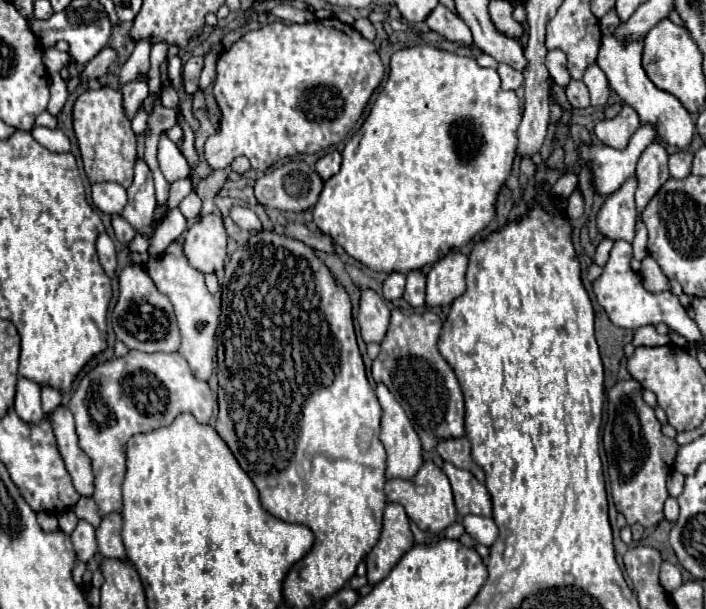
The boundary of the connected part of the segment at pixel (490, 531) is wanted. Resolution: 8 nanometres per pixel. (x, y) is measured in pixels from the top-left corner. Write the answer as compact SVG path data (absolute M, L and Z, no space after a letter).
M466 515L464 517L464 529L466 533L476 539L480 545L486 545L490 547L496 537L498 537L498 527L494 523L492 517L476 517L476 515Z

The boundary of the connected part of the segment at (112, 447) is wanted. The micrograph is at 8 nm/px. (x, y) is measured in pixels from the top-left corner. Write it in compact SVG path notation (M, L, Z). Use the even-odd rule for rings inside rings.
M130 351L126 357L118 357L112 361L106 361L98 367L94 367L90 373L80 379L78 389L72 395L70 411L76 417L76 433L80 437L82 451L92 459L92 471L94 471L94 501L98 505L100 517L108 513L120 513L122 511L122 481L126 475L126 443L132 435L138 433L150 433L154 429L170 425L180 413L192 413L198 423L210 423L214 409L214 397L208 387L208 383L198 381L192 373L184 357L180 353L140 353Z

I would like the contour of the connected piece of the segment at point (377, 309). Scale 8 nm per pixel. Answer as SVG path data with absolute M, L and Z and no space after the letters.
M372 289L362 291L358 323L364 343L380 343L384 339L390 323L390 309L386 307L384 299L378 297Z

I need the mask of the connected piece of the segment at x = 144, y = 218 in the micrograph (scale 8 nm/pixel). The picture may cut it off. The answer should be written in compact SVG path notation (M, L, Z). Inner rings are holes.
M142 159L136 161L134 181L126 191L128 191L128 203L122 211L122 217L134 227L136 233L150 239L154 233L156 197L154 197L152 173Z

